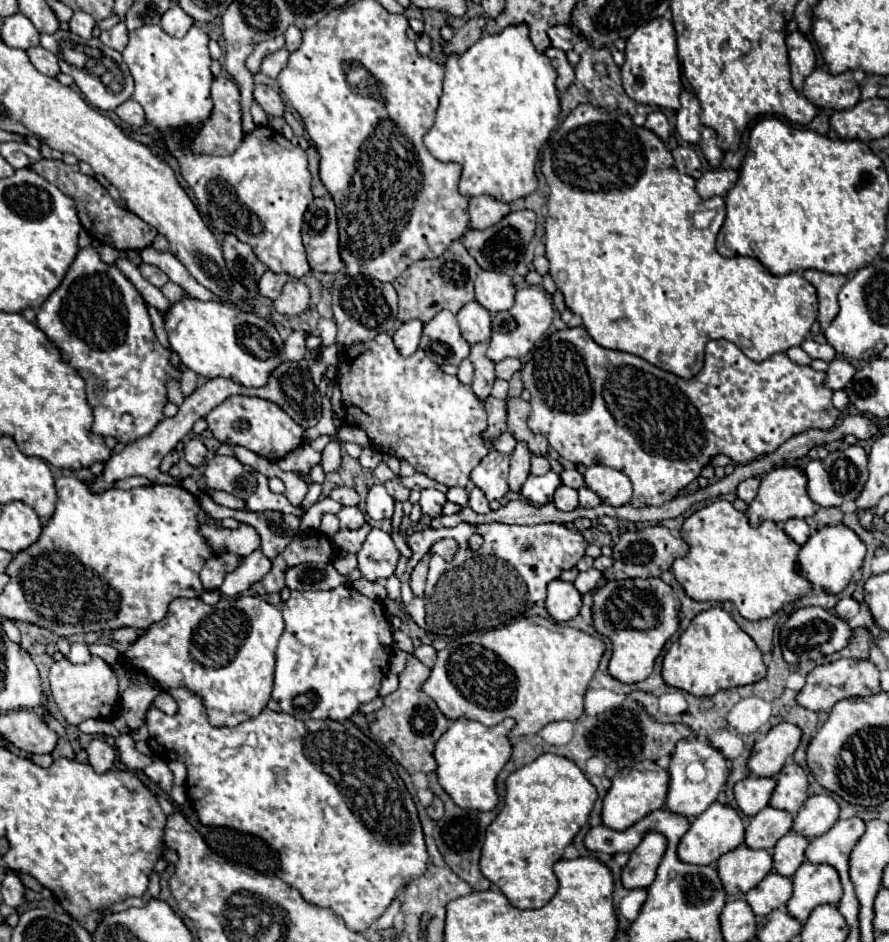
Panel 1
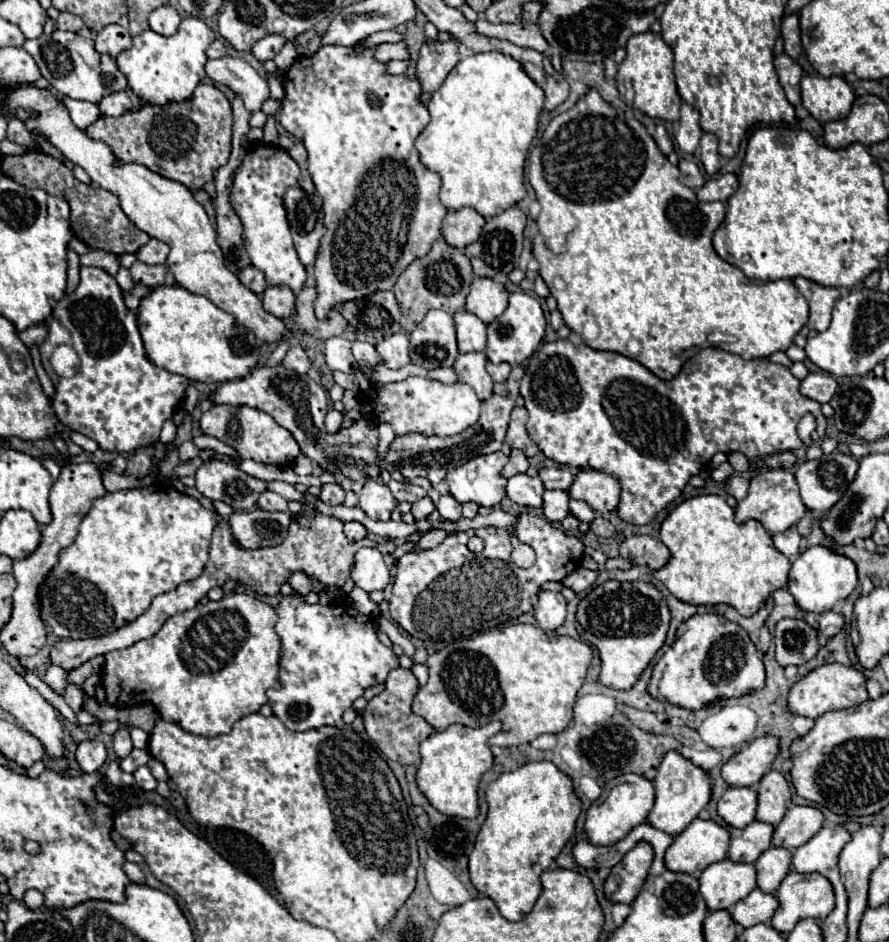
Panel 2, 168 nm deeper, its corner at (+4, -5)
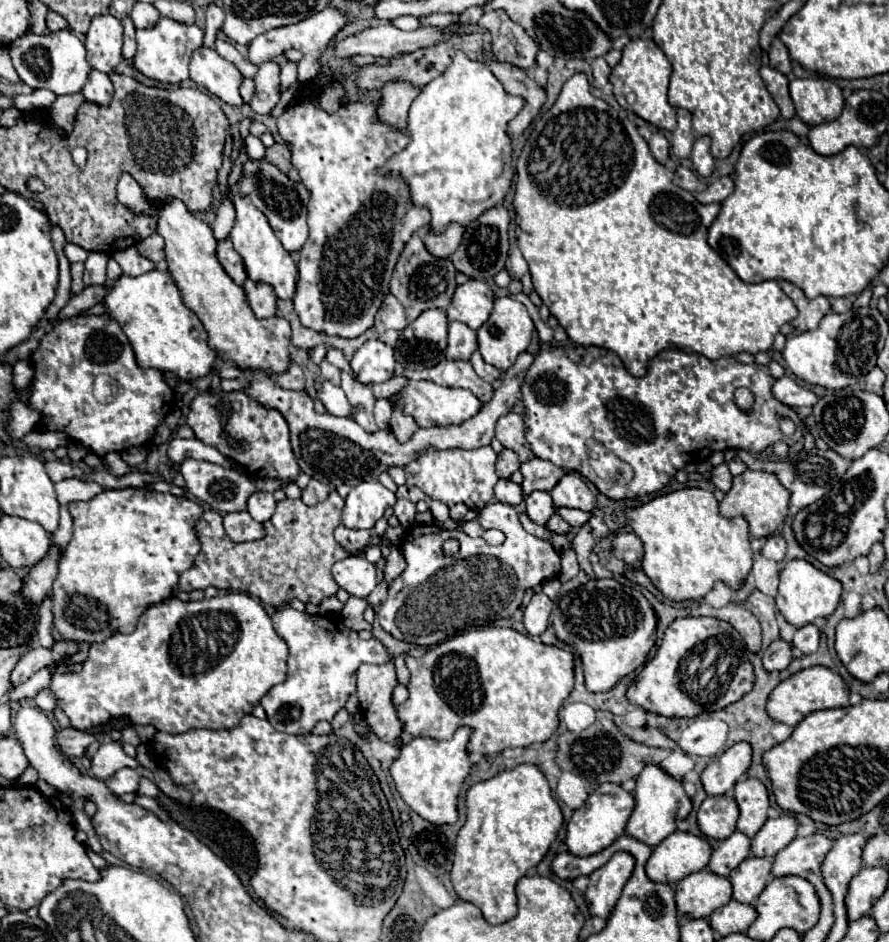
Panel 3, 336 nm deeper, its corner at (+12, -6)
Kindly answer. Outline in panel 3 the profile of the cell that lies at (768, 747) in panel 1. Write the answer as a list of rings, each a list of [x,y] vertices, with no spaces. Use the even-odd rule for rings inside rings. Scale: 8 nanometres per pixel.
[[[737,742],[729,750],[723,752],[715,762],[711,760],[707,768],[701,774],[701,782],[705,782],[705,792],[707,794],[729,794],[737,780],[747,774],[751,766],[753,750],[749,742]]]

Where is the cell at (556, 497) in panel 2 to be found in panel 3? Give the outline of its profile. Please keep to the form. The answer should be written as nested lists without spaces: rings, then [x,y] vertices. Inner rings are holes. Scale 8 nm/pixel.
[[[531,492],[525,504],[527,504],[527,514],[535,524],[545,526],[549,518],[555,514],[555,506],[549,492]]]

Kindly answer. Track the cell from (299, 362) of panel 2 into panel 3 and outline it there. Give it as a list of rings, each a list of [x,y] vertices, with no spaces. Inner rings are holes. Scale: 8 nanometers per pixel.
[[[291,362],[289,368],[287,368],[285,372],[281,372],[281,374],[275,374],[273,380],[275,380],[279,386],[289,388],[289,390],[303,390],[303,386],[305,386],[305,382],[303,382],[303,372],[301,372],[301,368],[297,366],[297,362]]]

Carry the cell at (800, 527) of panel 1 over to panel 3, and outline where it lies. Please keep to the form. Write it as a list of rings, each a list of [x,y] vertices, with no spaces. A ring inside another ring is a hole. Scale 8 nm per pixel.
[[[779,534],[769,536],[769,538],[767,538],[767,544],[765,544],[763,550],[761,550],[761,554],[763,554],[765,558],[771,558],[771,560],[775,560],[775,562],[781,562],[781,560],[785,558],[785,552],[787,552],[787,544],[785,544],[783,536],[779,536]]]

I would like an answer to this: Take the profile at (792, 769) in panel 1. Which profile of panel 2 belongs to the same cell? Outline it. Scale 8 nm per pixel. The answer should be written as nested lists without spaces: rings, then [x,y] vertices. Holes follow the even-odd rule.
[[[767,771],[767,775],[763,775],[763,779],[757,783],[755,791],[757,791],[757,819],[761,823],[777,825],[783,819],[787,803],[791,799],[791,791],[785,777],[777,771]]]

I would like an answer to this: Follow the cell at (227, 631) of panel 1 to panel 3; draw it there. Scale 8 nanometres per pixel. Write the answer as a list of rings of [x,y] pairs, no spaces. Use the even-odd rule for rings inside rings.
[[[227,592],[223,596],[203,598],[199,602],[181,602],[179,598],[173,596],[173,598],[167,598],[167,600],[159,602],[159,604],[149,606],[143,612],[143,616],[139,618],[139,624],[137,624],[137,628],[131,634],[113,634],[111,638],[107,638],[101,644],[91,644],[89,656],[83,662],[83,670],[77,672],[77,674],[75,672],[53,674],[49,688],[59,698],[61,710],[69,716],[73,726],[79,728],[79,730],[87,730],[87,728],[93,728],[97,724],[105,724],[105,722],[109,722],[109,718],[129,718],[133,724],[153,724],[161,732],[185,734],[185,732],[197,730],[197,728],[207,728],[207,730],[227,730],[227,728],[233,728],[235,724],[239,724],[239,720],[243,716],[253,712],[253,708],[259,704],[259,700],[273,686],[277,686],[277,684],[281,684],[285,680],[285,672],[287,672],[287,644],[273,630],[273,622],[267,616],[267,612],[261,606],[261,602],[257,602],[251,596],[241,594],[241,592]]]

